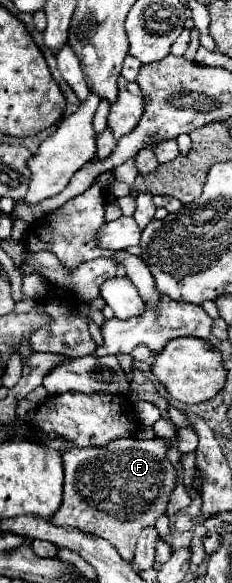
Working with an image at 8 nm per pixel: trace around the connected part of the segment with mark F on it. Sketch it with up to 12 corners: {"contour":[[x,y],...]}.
{"contour":[[165,438],[65,450],[51,524],[105,538],[129,562],[167,512]]}

